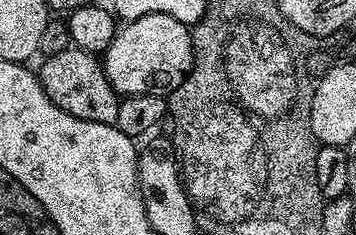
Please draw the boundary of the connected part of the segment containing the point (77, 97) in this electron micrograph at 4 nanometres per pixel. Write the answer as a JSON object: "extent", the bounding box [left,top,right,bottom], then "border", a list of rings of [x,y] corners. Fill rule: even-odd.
{"extent":[38,47,121,124],"border":[[[69,47],[66,51],[58,51],[58,55],[44,57],[41,62],[38,76],[42,87],[52,102],[62,107],[62,111],[94,123],[116,124],[121,98],[106,79],[101,58],[97,54]]]}

